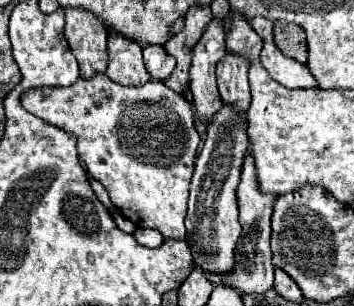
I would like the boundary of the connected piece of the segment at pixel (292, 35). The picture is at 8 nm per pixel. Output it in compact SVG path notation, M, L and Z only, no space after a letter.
M282 20L274 22L274 44L278 46L278 50L284 56L306 64L306 60L308 60L306 34L298 24L282 22Z

